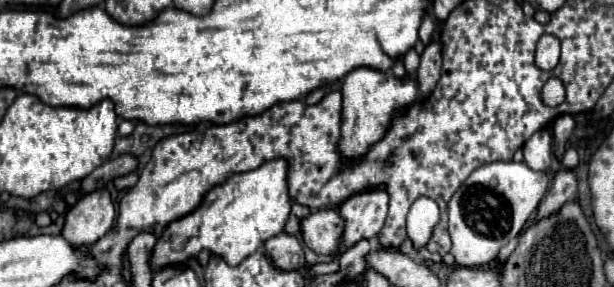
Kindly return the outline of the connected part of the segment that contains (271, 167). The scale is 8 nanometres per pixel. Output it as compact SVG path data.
M272 159L262 167L246 173L232 175L222 185L206 193L204 201L196 211L180 221L172 221L164 235L156 241L152 253L152 269L164 265L176 265L190 257L196 257L202 249L220 253L228 265L238 265L244 257L264 247L268 237L284 231L292 201L288 195L288 161Z

